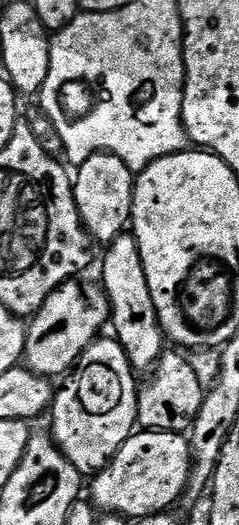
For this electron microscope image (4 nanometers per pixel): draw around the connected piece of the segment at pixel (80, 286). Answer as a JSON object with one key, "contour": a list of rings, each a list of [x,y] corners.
{"contour":[[[72,280],[58,286],[49,296],[49,300],[45,300],[42,308],[30,319],[27,326],[27,343],[23,353],[23,362],[26,369],[41,375],[42,378],[55,380],[58,374],[66,375],[79,361],[79,357],[91,347],[92,342],[104,333],[105,327],[108,325],[111,305],[107,299],[107,293],[103,290],[102,285],[95,283],[94,286],[91,282],[83,281]]]}

